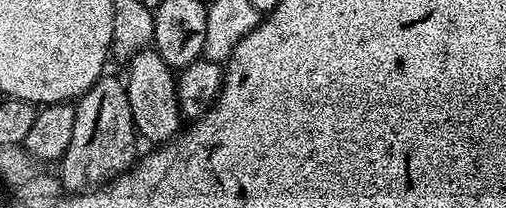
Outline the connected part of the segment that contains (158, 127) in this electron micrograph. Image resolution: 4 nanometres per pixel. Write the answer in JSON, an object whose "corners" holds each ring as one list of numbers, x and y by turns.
{"corners":[[150,47,139,51,127,63,129,74,124,74,127,99,131,103,133,128,142,142,150,141,150,146,160,147,172,141,183,128,181,104,177,98,177,79,174,70,163,63,160,53]]}

